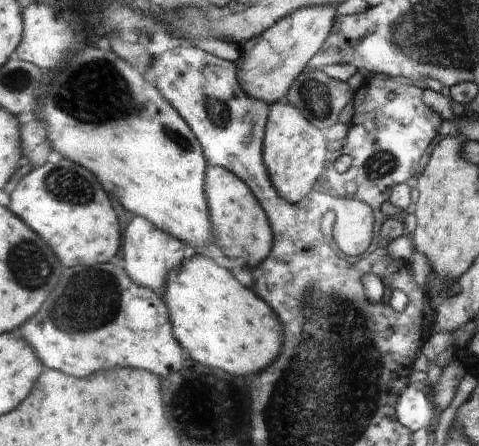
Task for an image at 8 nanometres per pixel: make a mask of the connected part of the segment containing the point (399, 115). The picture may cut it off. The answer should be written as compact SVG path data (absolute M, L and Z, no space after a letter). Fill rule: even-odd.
M366 77L365 84L354 95L354 117L349 122L349 129L342 148L331 153L327 163L325 181L334 188L341 197L354 196L366 202L372 208L376 221L376 238L387 217L380 207L388 201L393 189L418 172L418 162L424 150L438 136L438 128L442 124L441 115L432 110L422 100L423 90L403 84L396 78ZM348 154L352 156L352 166L345 173L334 170L336 156Z

